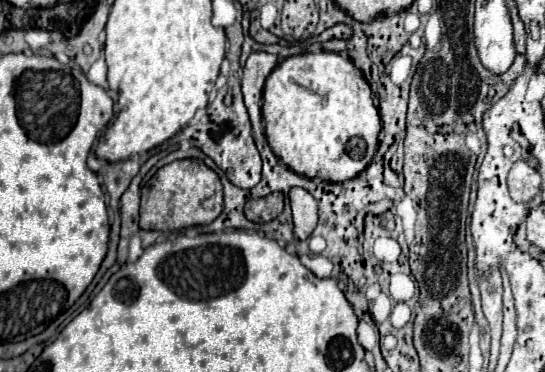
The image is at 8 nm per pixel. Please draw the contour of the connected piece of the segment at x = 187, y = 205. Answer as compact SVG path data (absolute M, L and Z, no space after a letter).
M178 160L162 166L142 190L140 228L174 232L188 226L210 224L222 212L220 176L200 160Z

